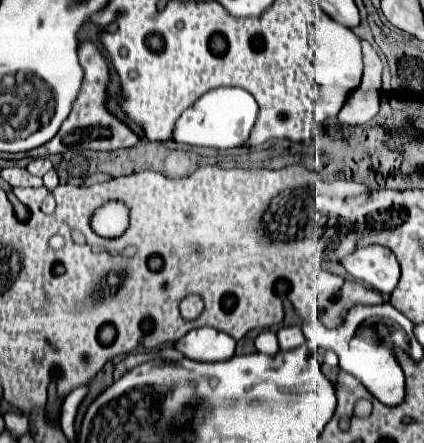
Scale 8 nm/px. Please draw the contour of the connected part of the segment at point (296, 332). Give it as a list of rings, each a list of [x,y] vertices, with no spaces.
[[[299,326],[279,328],[279,330],[277,330],[277,338],[279,338],[279,348],[281,348],[283,352],[285,352],[285,350],[293,350],[293,348],[301,346],[303,342],[305,342],[305,344],[311,344],[311,346],[315,348],[315,354],[318,349],[317,346],[307,338],[307,336],[303,336],[303,332],[301,332],[301,328],[299,328]]]

